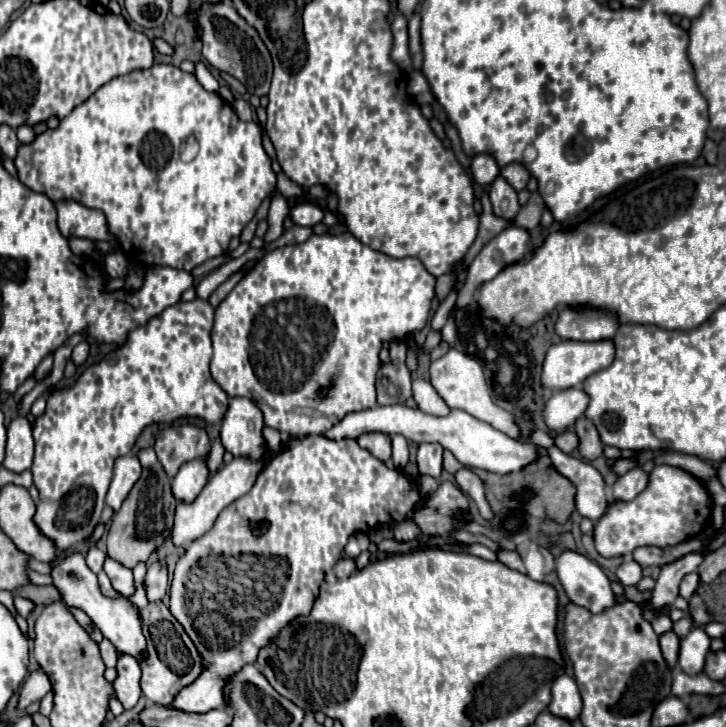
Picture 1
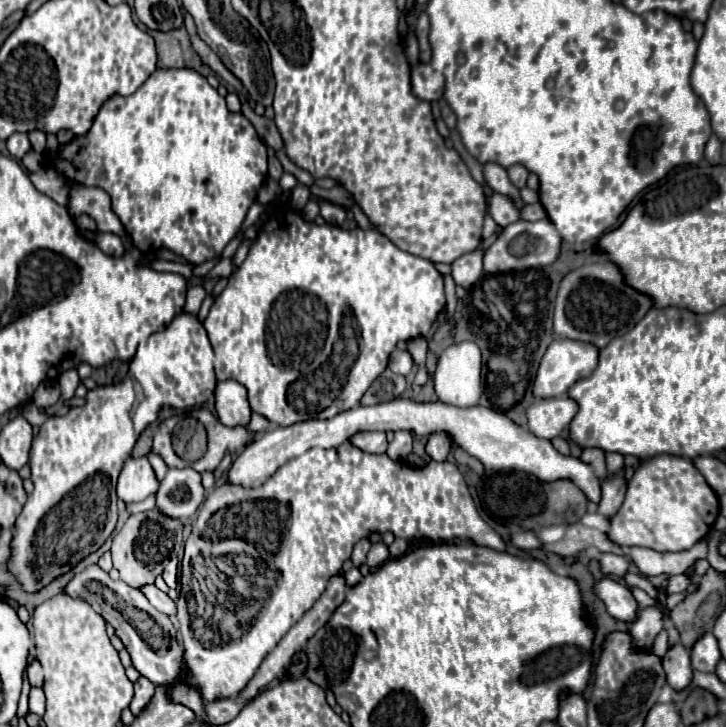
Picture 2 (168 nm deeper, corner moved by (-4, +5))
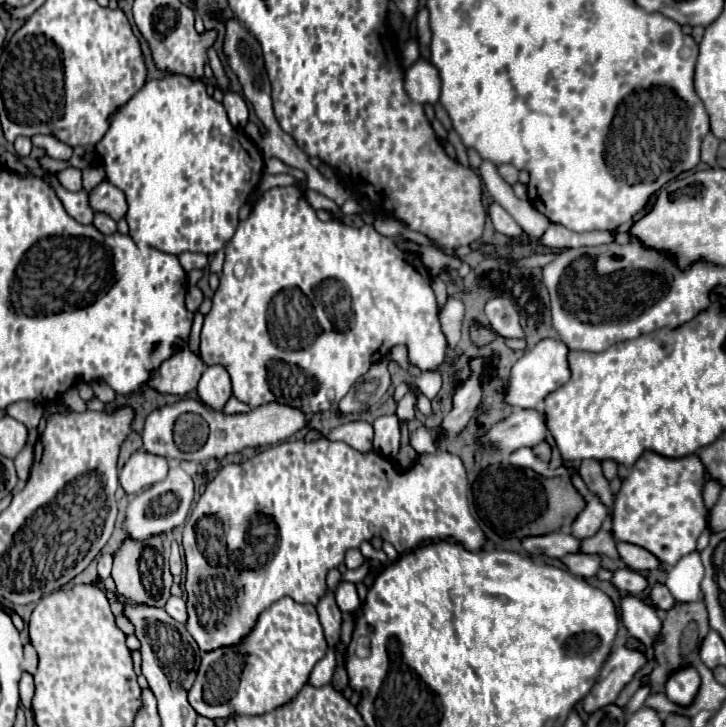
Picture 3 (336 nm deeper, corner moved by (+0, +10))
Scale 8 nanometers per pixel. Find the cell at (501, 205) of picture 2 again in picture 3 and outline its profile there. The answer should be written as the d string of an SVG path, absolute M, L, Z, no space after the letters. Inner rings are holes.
M498 202L490 204L488 216L490 216L490 220L498 232L502 232L506 236L518 236L520 234L520 226L514 222L514 218Z

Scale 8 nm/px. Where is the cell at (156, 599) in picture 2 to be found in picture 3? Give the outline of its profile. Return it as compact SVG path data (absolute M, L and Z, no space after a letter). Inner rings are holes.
M178 596L168 598L164 610L166 610L174 620L178 620L178 622L186 622L186 608L184 608L184 600L182 600L182 598L178 598Z

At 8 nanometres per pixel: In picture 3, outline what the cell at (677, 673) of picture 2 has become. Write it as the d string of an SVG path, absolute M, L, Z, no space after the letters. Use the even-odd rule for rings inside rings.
M688 666L688 670L676 670L676 674L672 674L672 678L668 678L668 682L664 684L666 696L680 704L680 706L688 706L700 686L700 676L696 672L696 668Z

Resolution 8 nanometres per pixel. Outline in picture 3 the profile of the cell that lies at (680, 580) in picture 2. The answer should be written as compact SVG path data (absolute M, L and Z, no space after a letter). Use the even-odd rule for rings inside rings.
M616 570L614 578L612 578L612 584L622 590L622 592L628 592L628 594L634 594L634 596L640 596L646 592L646 588L650 588L650 582L644 574L640 572L634 572L634 570Z

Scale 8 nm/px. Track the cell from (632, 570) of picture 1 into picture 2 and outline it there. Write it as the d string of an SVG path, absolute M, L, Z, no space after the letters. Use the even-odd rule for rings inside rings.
M600 553L598 565L600 565L600 571L612 579L620 579L628 569L628 561L614 553Z

